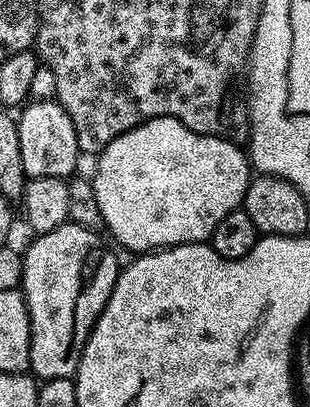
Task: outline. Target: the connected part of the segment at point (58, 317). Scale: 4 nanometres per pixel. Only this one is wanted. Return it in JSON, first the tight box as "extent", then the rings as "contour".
{"extent":[19,220,122,379],"contour":[[[71,220],[45,234],[36,234],[23,251],[22,276],[19,289],[30,316],[30,370],[37,379],[72,378],[76,373],[86,340],[106,304],[122,266],[116,255],[104,247],[101,235],[94,230],[76,226]]]}

